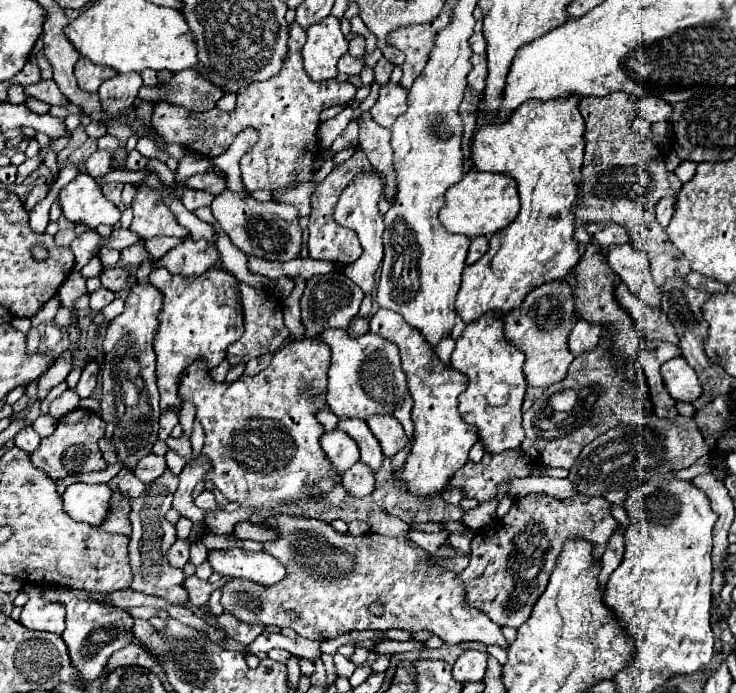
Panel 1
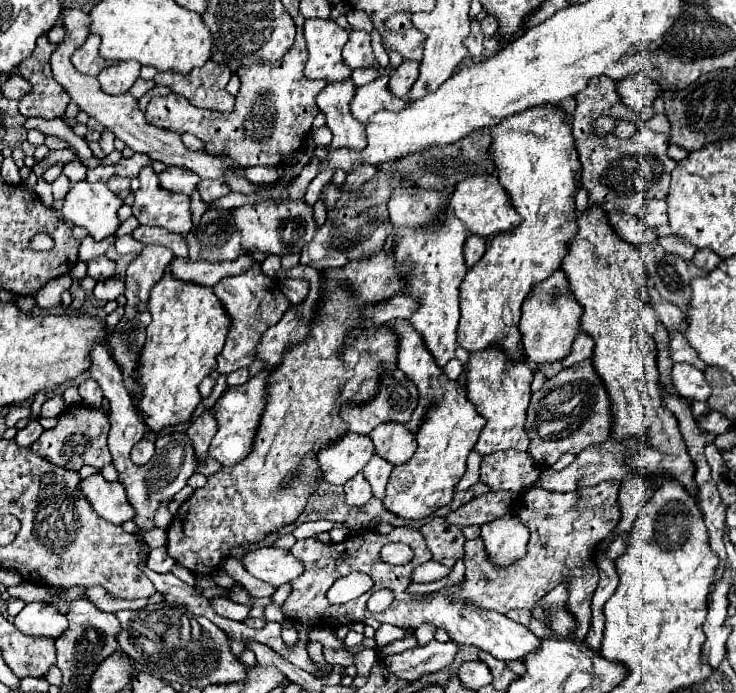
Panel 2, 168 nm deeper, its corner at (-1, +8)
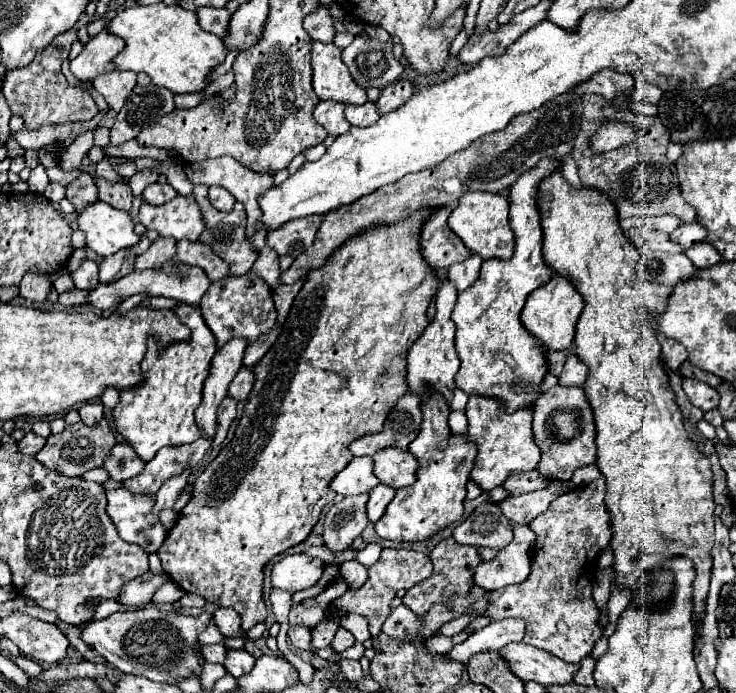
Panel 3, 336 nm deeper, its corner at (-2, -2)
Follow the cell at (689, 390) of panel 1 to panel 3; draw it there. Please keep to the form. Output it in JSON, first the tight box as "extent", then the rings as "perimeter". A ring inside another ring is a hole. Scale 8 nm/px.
{"extent":[682,378,720,412],"perimeter":[[[686,378],[682,386],[684,386],[686,396],[690,398],[690,402],[692,402],[696,408],[708,412],[708,410],[712,410],[712,408],[718,406],[718,398],[720,398],[720,396],[718,396],[718,392],[716,392],[714,388],[710,388],[708,384],[702,384],[702,382],[698,382],[698,380]]]}

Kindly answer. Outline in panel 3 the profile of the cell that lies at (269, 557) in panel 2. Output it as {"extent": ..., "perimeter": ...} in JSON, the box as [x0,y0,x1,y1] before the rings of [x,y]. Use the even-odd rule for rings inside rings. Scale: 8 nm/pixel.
{"extent":[270,554,324,592],"perimeter":[[[306,554],[284,556],[272,566],[270,578],[272,586],[288,592],[300,592],[314,586],[322,576],[324,564],[320,558],[310,558]]]}

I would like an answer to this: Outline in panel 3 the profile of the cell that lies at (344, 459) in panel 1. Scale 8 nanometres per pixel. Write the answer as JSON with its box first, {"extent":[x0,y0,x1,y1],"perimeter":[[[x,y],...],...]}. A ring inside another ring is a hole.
{"extent":[330,456,380,496],"perimeter":[[[354,456],[352,462],[338,472],[330,486],[334,492],[342,494],[342,496],[354,496],[354,494],[362,494],[362,492],[370,492],[370,488],[374,488],[380,480],[374,474],[374,462],[370,456]]]}

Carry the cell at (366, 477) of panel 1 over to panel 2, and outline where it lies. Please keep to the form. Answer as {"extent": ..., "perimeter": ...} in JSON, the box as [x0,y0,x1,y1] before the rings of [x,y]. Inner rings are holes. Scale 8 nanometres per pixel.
{"extent":[345,474,371,508],"perimeter":[[[357,474],[345,484],[345,504],[353,508],[363,508],[371,498],[371,486],[363,474]]]}

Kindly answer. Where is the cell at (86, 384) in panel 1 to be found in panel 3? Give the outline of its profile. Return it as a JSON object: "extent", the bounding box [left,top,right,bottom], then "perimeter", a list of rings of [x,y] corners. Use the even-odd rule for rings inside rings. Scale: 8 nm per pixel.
{"extent":[80,400,104,426],"perimeter":[[[96,400],[96,402],[86,402],[86,404],[82,404],[80,406],[80,416],[82,416],[82,422],[84,424],[90,424],[90,426],[94,426],[94,424],[98,424],[98,420],[102,418],[102,412],[104,412],[104,404],[100,402],[100,400]]]}

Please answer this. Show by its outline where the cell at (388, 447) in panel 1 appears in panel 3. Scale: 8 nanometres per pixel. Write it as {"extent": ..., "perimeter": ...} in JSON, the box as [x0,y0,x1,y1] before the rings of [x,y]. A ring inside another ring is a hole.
{"extent":[372,448,418,488],"perimeter":[[[382,448],[372,458],[374,458],[374,472],[382,484],[392,488],[414,484],[418,460],[408,450]]]}

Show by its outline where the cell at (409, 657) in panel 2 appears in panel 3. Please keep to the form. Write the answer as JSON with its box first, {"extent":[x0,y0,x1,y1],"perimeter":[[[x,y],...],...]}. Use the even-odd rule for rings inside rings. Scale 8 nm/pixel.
{"extent":[444,618,524,664],"perimeter":[[[518,618],[498,620],[474,632],[464,642],[456,644],[452,652],[448,652],[444,658],[466,664],[466,660],[470,660],[474,654],[500,650],[508,642],[520,642],[522,638],[524,638],[524,620],[518,620]]]}

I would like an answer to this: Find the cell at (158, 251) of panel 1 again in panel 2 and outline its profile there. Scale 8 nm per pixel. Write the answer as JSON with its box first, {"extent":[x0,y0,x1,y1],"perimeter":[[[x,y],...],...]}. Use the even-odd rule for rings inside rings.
{"extent":[115,234,143,254],"perimeter":[[[131,234],[117,236],[117,240],[115,240],[117,254],[137,254],[137,250],[141,250],[141,248],[143,248],[143,244],[137,242],[137,240],[133,240]]]}

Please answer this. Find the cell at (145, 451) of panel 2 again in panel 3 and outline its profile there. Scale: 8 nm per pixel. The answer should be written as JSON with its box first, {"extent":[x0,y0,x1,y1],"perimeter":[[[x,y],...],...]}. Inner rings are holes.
{"extent":[104,444,146,480],"perimeter":[[[116,444],[112,448],[112,454],[110,454],[110,460],[106,460],[104,464],[104,470],[108,470],[110,478],[112,480],[128,480],[128,478],[134,478],[138,476],[138,472],[142,472],[146,466],[146,462],[142,462],[134,448],[130,444]]]}

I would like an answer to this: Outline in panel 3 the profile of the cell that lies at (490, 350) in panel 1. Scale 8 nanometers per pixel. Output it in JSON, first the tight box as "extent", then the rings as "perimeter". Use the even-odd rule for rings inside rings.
{"extent":[466,396,540,492],"perimeter":[[[470,396],[466,404],[468,416],[468,438],[478,444],[478,456],[470,478],[476,480],[484,492],[500,486],[506,474],[514,470],[532,470],[540,462],[540,450],[532,438],[532,408],[520,408],[508,412],[506,404],[488,396]]]}

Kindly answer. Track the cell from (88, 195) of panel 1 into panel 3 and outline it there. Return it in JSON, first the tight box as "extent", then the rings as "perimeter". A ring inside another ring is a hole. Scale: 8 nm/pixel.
{"extent":[76,200,140,256],"perimeter":[[[100,200],[78,212],[76,222],[78,228],[86,234],[86,246],[100,256],[114,254],[122,248],[134,246],[134,242],[140,240],[140,236],[134,232],[130,214]]]}

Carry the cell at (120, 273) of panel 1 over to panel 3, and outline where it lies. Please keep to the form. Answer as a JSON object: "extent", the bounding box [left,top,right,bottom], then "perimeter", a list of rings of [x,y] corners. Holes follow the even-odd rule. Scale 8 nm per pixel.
{"extent":[72,260,98,290],"perimeter":[[[84,260],[82,266],[72,274],[76,288],[92,290],[98,286],[98,264],[92,260]]]}

